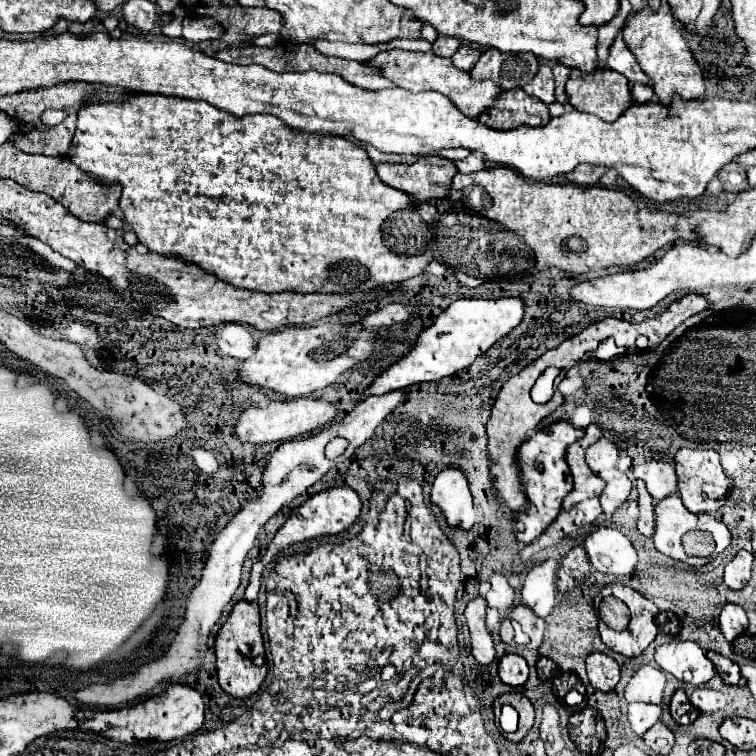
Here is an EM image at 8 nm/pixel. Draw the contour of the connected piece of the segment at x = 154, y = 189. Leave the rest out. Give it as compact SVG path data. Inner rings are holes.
M127 92L123 102L87 102L77 112L77 130L73 142L69 146L69 160L77 164L85 174L93 176L101 184L121 184L121 212L123 220L131 226L137 226L139 242L145 244L151 252L167 254L181 258L187 264L195 264L205 272L221 278L227 284L245 290L259 292L367 292L377 286L387 286L393 282L403 282L407 278L419 276L425 266L433 260L433 252L429 246L429 222L437 214L437 208L429 202L413 204L411 196L387 186L375 174L375 166L371 164L367 152L351 140L341 136L319 136L305 138L305 134L291 134L283 122L277 118L259 114L259 118L231 118L231 114L223 114L215 110L215 106L201 100L185 100L171 98L159 94L143 94L143 92Z

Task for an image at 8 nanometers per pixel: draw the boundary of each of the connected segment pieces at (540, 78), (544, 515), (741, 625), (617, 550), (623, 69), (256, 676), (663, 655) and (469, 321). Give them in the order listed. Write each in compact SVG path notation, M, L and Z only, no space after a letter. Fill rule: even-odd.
M543 64L543 66L539 68L537 78L535 78L531 84L527 84L523 90L525 90L527 94L531 94L531 96L537 96L537 98L543 100L545 104L555 102L555 86L553 86L551 68L549 68L547 64Z
M559 420L551 426L547 426L545 430L539 430L537 434L533 434L527 442L523 442L523 448L519 448L521 482L525 486L525 494L529 500L529 508L523 514L517 514L517 520L521 520L525 524L525 530L515 532L515 536L523 544L531 544L533 540L537 540L549 528L553 518L559 516L563 498L573 490L565 452L573 442L577 442L583 436L585 436L585 430L573 428L567 420ZM539 466L541 466L541 470L539 470Z
M725 604L723 612L719 616L719 628L723 636L733 642L737 636L741 636L747 628L747 614L741 606L737 604Z
M599 528L585 538L587 556L601 574L629 576L637 566L637 550L631 540L615 528Z
M621 34L615 38L615 42L613 42L613 46L611 46L611 54L609 54L607 66L609 66L611 70L617 70L619 74L623 74L629 82L649 84L647 74L641 70L641 66L637 64L635 56L633 56L631 50L625 46Z
M237 602L229 620L221 626L217 640L215 640L215 652L217 652L217 676L219 676L219 684L221 688L233 696L233 698L249 698L253 694L259 692L265 676L267 676L267 668L265 666L255 666L251 660L251 652L249 648L257 648L259 644L263 644L263 636L261 636L261 618L259 618L259 606L257 602Z
M695 642L663 644L655 650L655 662L661 670L691 686L703 686L717 674L715 666L711 666L709 658Z
M459 298L455 300L439 318L429 326L419 338L417 346L387 368L373 386L367 388L365 394L385 394L399 388L409 388L419 382L427 380L441 380L445 376L455 374L457 370L467 368L473 360L487 352L497 340L505 338L513 328L521 324L525 316L525 304L521 298L497 298L497 300L483 300L483 298Z

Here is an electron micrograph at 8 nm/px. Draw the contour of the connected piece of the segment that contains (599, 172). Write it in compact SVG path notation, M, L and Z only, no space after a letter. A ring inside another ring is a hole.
M581 164L577 166L571 174L567 174L567 180L577 186L593 186L599 182L599 178L607 172L603 166L591 166L591 164Z

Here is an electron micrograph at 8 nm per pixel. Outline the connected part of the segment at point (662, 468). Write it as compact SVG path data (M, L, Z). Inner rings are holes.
M649 460L643 464L635 464L635 478L647 484L647 490L655 502L661 502L663 498L677 494L675 466L667 462Z

